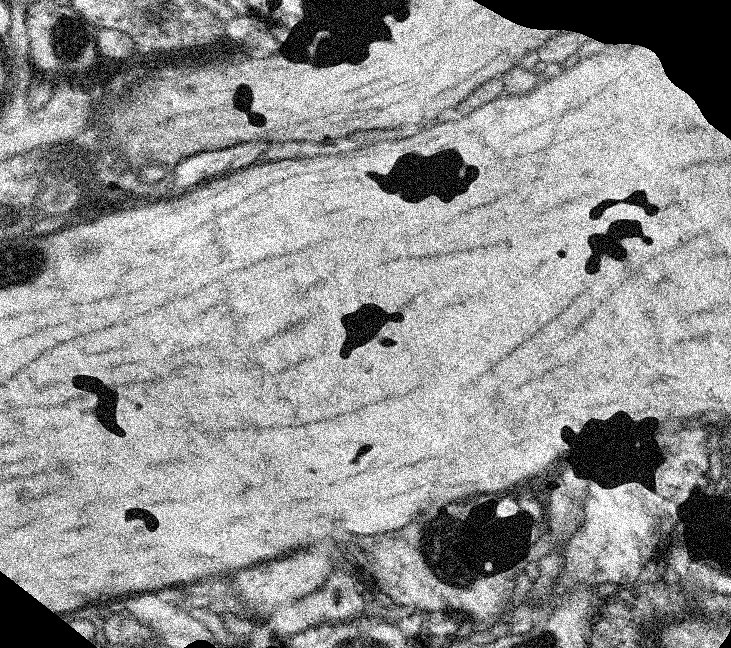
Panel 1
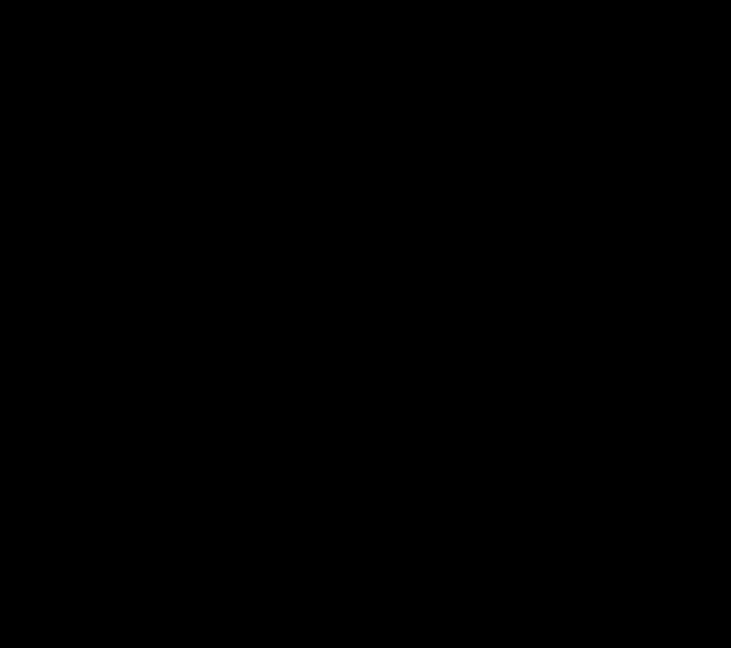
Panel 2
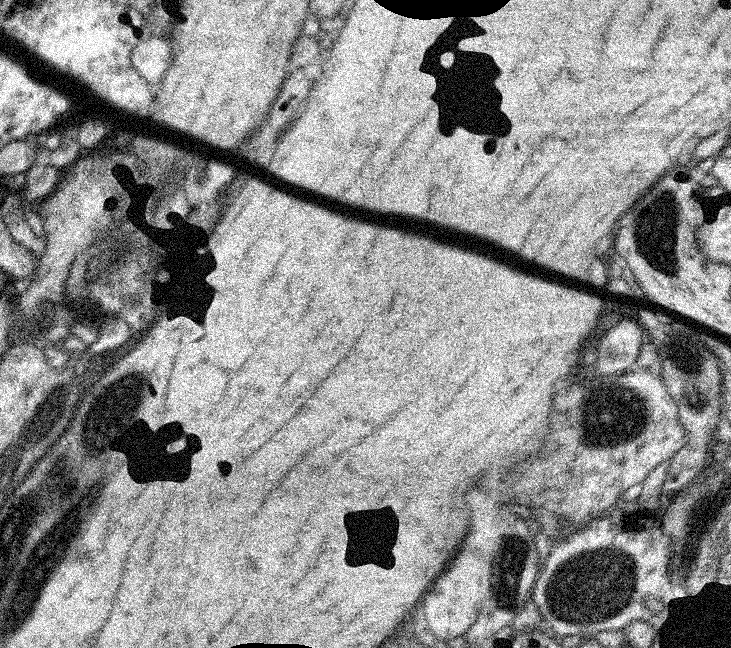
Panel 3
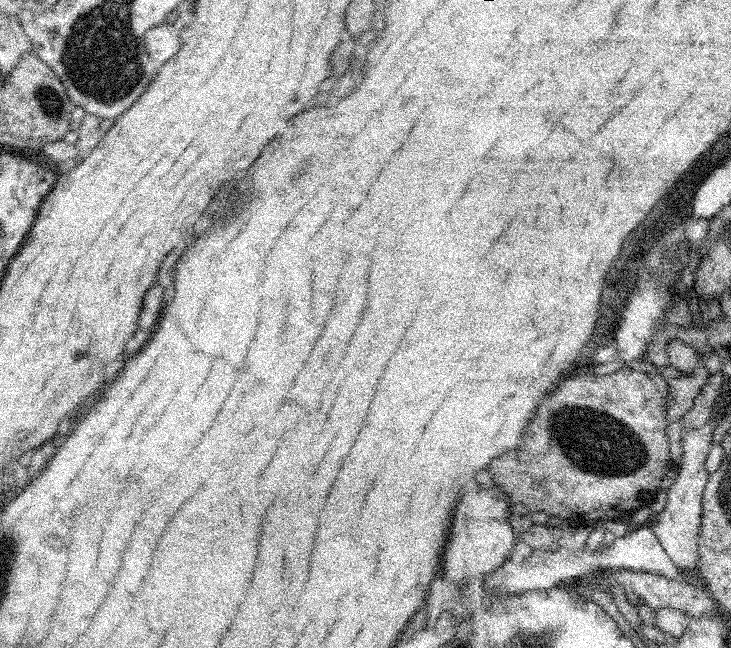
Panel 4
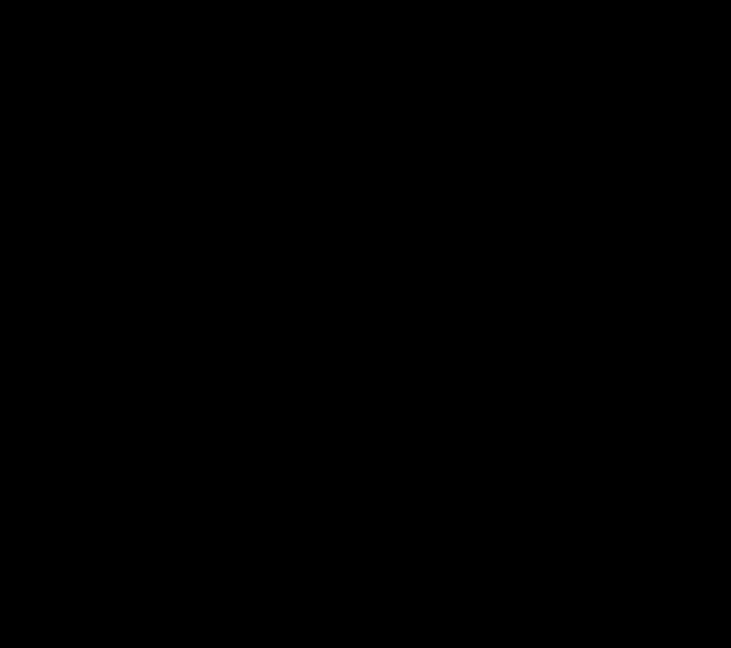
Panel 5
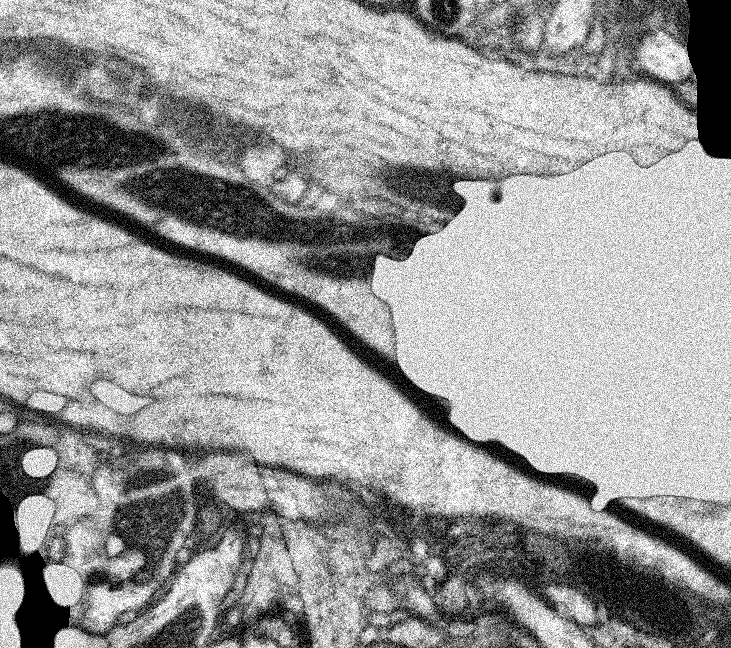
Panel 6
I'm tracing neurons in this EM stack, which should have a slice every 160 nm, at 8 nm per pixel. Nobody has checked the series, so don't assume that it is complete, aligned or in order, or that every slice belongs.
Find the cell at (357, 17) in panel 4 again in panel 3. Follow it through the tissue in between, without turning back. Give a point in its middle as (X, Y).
(327, 1)

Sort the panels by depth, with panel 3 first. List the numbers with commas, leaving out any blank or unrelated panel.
3, 1, 4, 6

